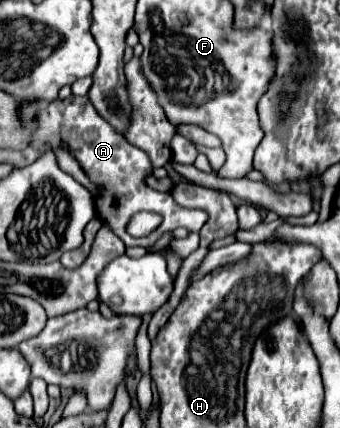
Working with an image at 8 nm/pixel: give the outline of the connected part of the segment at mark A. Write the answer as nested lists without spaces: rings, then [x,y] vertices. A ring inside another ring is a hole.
[[[71,95],[67,99],[55,99],[53,103],[47,103],[45,107],[41,107],[39,127],[33,133],[33,145],[37,149],[45,151],[45,147],[53,147],[57,139],[75,155],[75,159],[79,161],[83,171],[91,177],[91,181],[97,183],[97,187],[99,187],[97,215],[105,223],[109,223],[113,227],[113,231],[117,231],[117,237],[127,247],[135,247],[135,245],[153,247],[165,231],[173,231],[177,227],[185,227],[189,231],[199,231],[205,225],[205,221],[207,221],[205,211],[179,207],[177,203],[173,203],[171,193],[159,193],[145,185],[145,175],[151,173],[149,157],[141,149],[133,147],[119,131],[115,131],[95,111],[93,103],[87,97]],[[141,211],[157,213],[163,217],[163,221],[149,237],[135,239],[127,233],[127,223],[135,213],[141,213]]]

